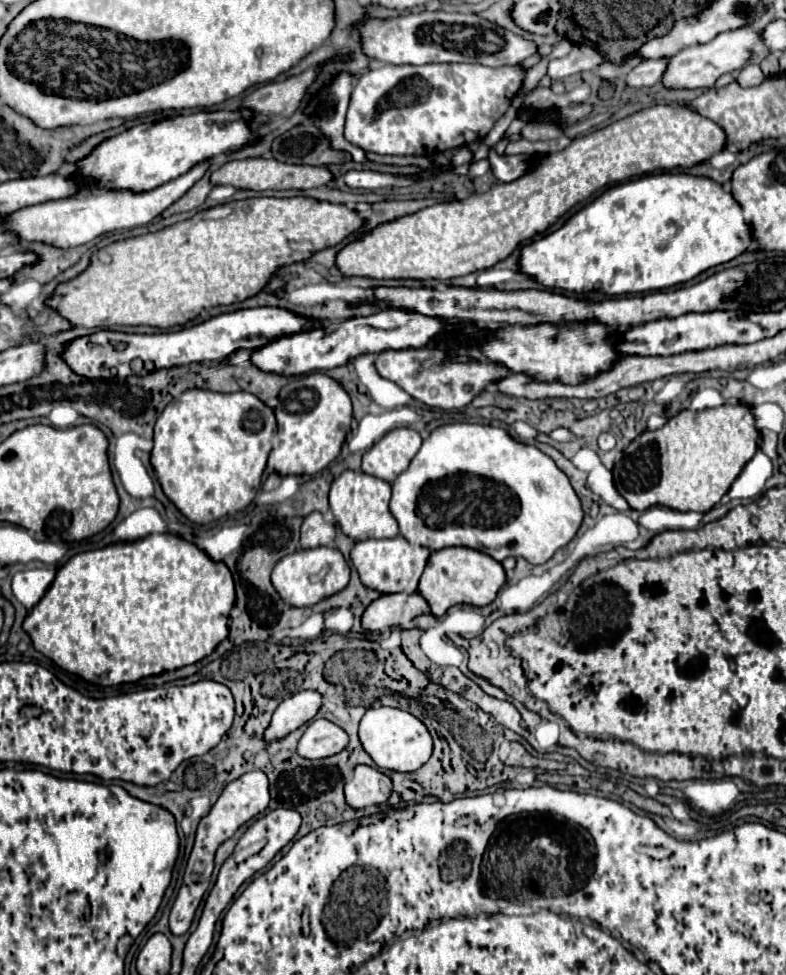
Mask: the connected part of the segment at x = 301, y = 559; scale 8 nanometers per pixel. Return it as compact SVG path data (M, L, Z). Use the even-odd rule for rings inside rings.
M317 546L317 548L301 548L293 554L287 554L283 556L275 568L273 568L273 574L271 574L271 582L275 586L275 590L279 592L279 596L289 602L291 606L313 606L317 604L319 600L331 596L331 594L337 594L339 590L343 590L349 582L349 566L343 558L343 554L337 550L337 548L329 548L329 546ZM323 566L331 566L329 574L325 576L325 580L321 582L311 582L309 576L311 574L317 574Z

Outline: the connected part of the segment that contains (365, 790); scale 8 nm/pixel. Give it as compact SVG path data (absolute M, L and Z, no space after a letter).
M357 766L353 778L345 784L345 800L351 808L365 808L387 802L391 796L391 780L381 770Z

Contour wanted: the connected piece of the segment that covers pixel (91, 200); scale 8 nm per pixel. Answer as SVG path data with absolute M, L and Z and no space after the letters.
M207 160L205 164L197 164L197 168L191 168L187 174L183 174L167 184L161 184L153 190L145 190L145 192L133 192L127 188L125 190L123 188L121 190L119 188L97 190L97 192L85 194L85 196L51 200L45 204L21 208L21 210L5 216L1 228L9 230L9 226L11 226L11 230L17 232L17 236L21 236L23 240L45 242L45 244L53 244L57 248L81 246L81 244L87 244L107 232L127 230L127 228L149 224L153 218L161 216L161 212L167 210L175 200L179 200L197 180L201 180L201 176L205 174L205 170L209 166L211 166L211 160Z

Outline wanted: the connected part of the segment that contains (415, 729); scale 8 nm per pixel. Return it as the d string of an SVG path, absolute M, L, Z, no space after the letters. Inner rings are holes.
M381 706L381 708L367 710L359 724L359 738L365 752L383 770L415 772L431 758L431 752L433 752L433 738L425 728L425 724L417 720L413 714L399 708Z

